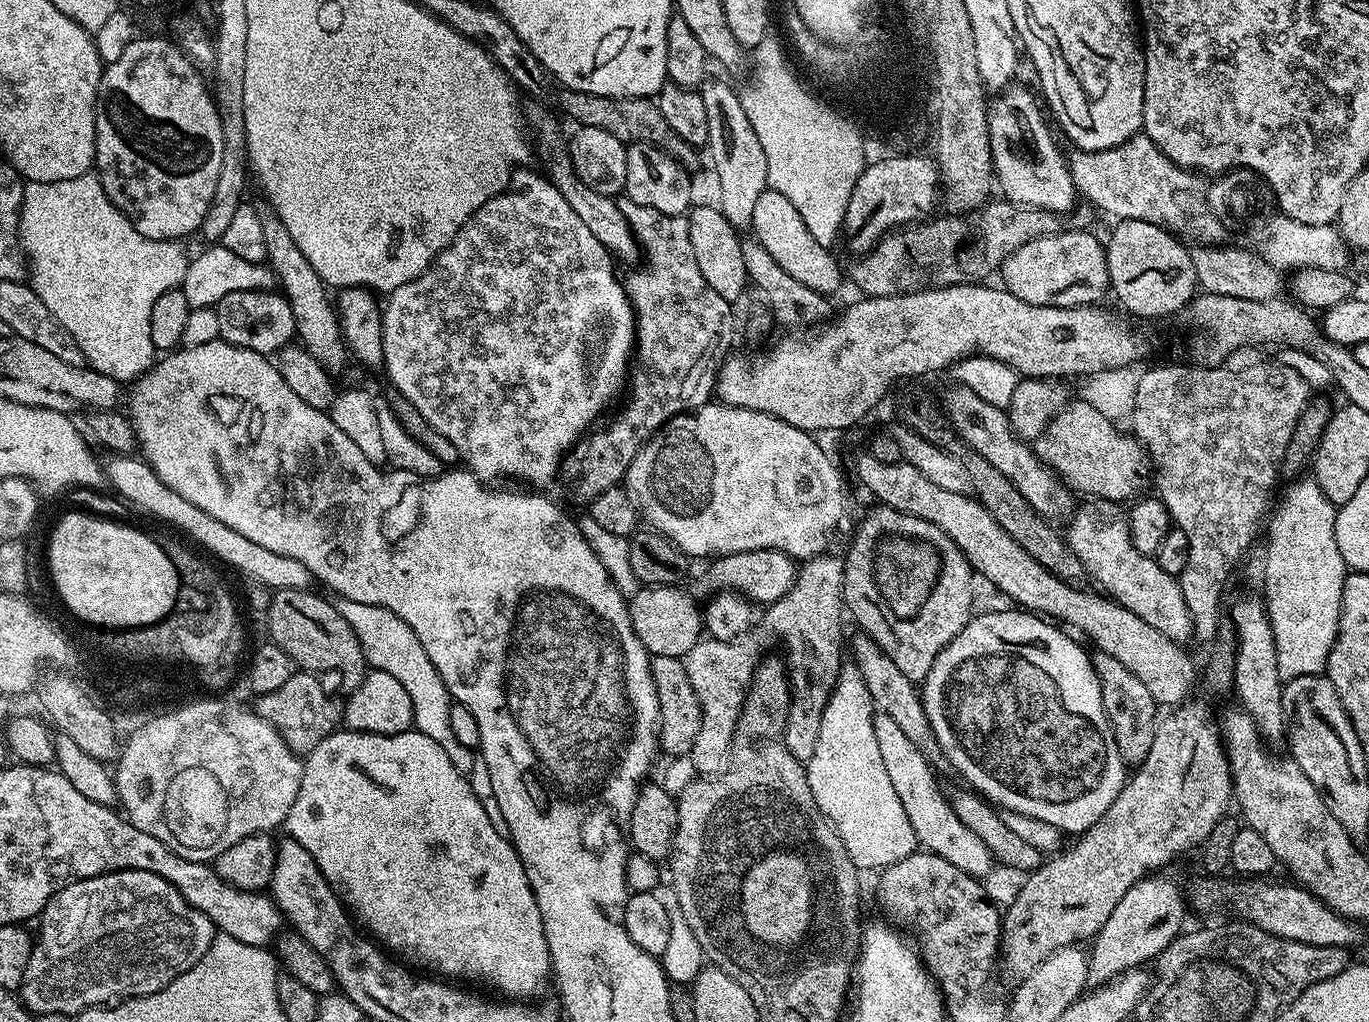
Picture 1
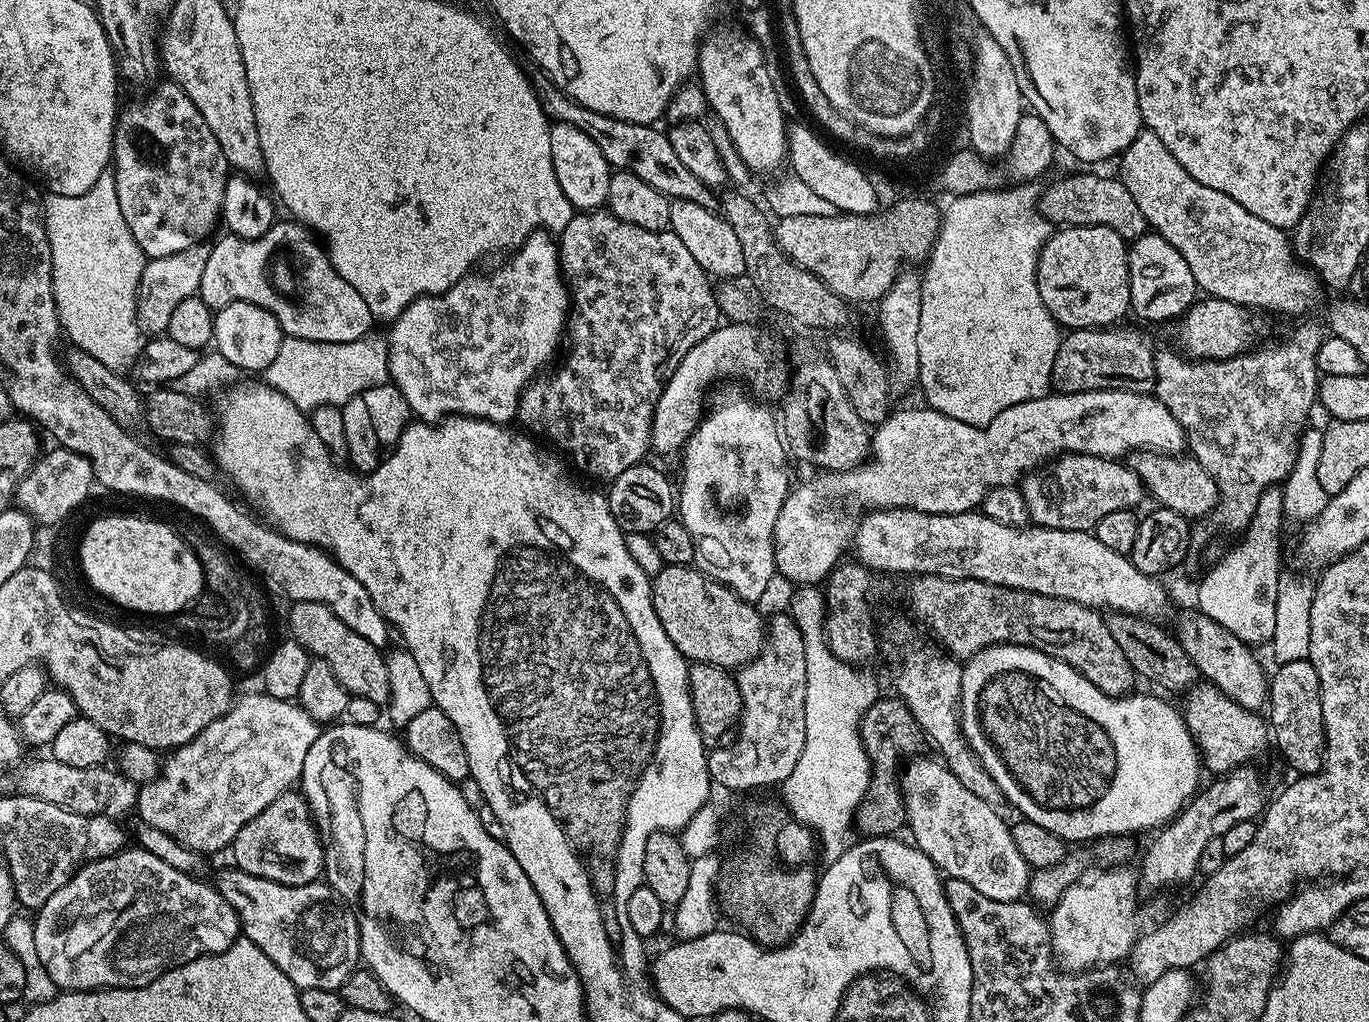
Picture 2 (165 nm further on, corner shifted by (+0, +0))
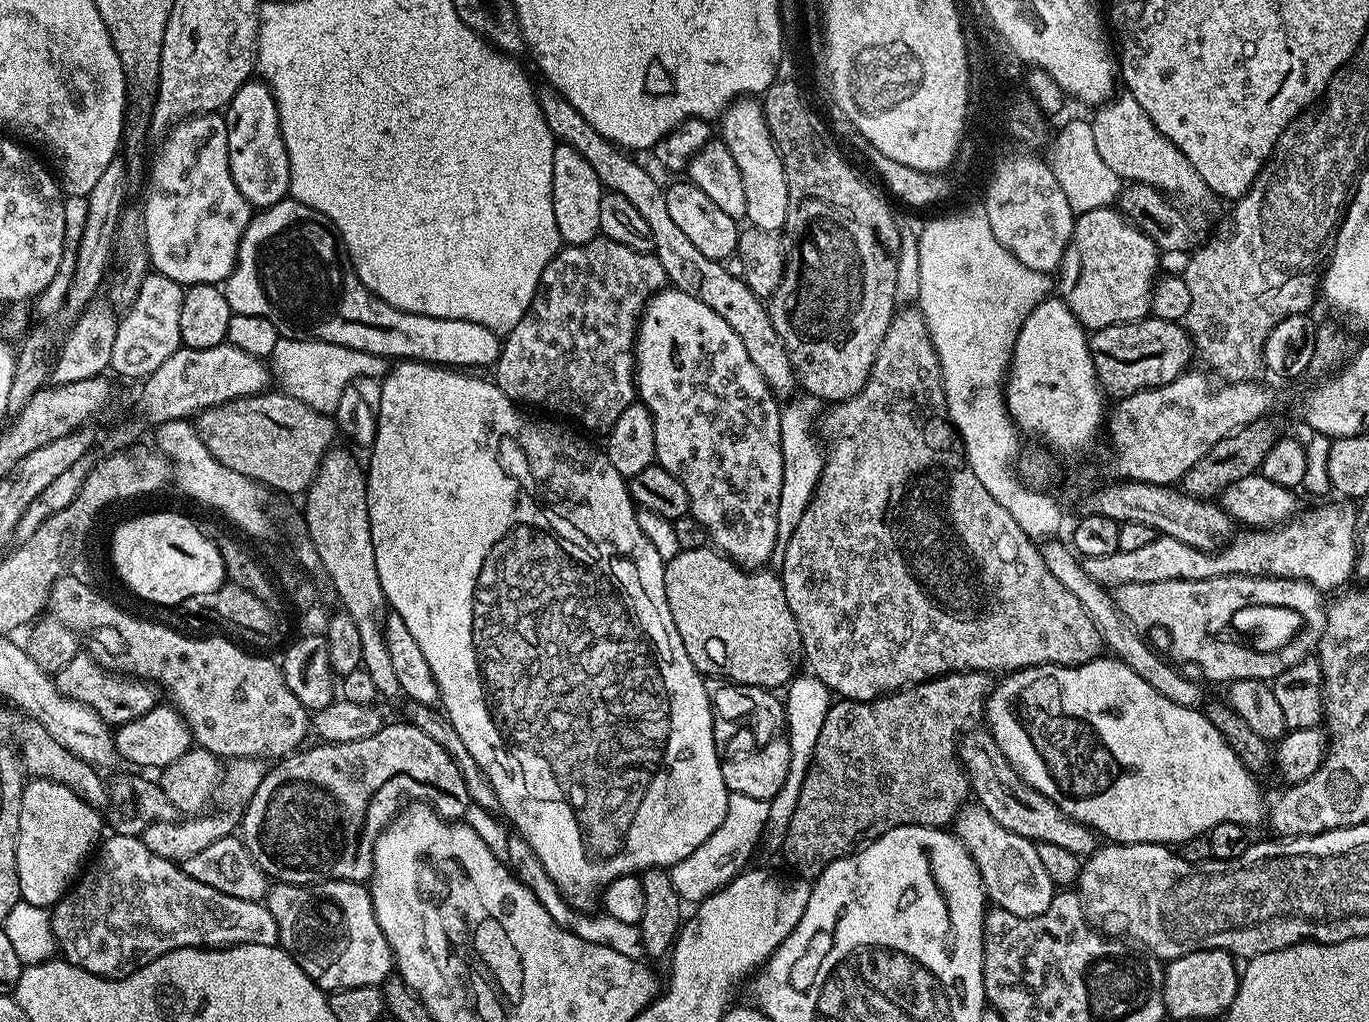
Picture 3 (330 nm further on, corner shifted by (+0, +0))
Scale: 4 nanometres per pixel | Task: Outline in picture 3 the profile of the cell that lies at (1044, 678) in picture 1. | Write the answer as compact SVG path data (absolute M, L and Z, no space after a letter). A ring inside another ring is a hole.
M1097 658L1085 664L1039 664L1033 668L1019 668L1017 672L1009 672L1003 677L1004 680L995 685L992 693L988 696L986 709L986 728L991 732L994 742L1006 754L1010 766L1018 770L1018 774L1038 794L1046 794L1054 806L1058 806L1071 819L1085 824L1087 828L1099 834L1105 841L1118 844L1166 844L1179 846L1186 843L1190 838L1202 836L1208 833L1220 822L1236 822L1245 826L1253 826L1259 820L1263 821L1266 816L1266 800L1260 793L1260 788L1255 784L1253 773L1247 766L1230 750L1226 738L1218 734L1214 722L1200 708L1187 708L1178 706L1178 702L1170 702L1170 698L1162 698L1154 686L1150 686L1130 666L1126 666L1121 660L1115 658Z

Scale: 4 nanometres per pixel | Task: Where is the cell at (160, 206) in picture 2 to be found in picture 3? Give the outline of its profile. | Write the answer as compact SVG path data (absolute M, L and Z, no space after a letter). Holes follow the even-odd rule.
M203 112L201 116L190 116L186 120L181 120L179 124L171 125L170 131L163 137L164 145L160 148L160 153L156 156L156 161L151 161L150 176L152 172L152 182L148 188L148 201L144 204L144 237L142 243L148 253L149 265L157 273L165 275L167 279L183 286L194 284L214 284L223 285L228 275L234 270L236 265L236 255L238 246L242 242L242 234L246 226L252 221L254 209L251 204L242 198L238 186L234 186L234 178L230 174L230 162L228 161L228 122L220 112Z

